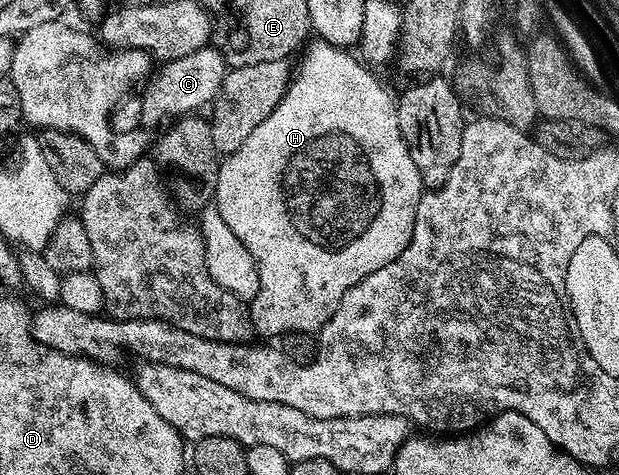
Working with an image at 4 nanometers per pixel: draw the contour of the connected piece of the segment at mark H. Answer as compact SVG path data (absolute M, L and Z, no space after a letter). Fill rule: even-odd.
M314 39L305 46L305 53L306 61L299 63L298 74L296 72L293 74L279 105L260 123L256 131L249 135L238 151L227 156L224 163L219 164L218 182L214 192L214 201L220 215L224 215L228 227L232 227L233 233L236 234L236 239L240 239L244 247L248 247L260 275L260 291L248 305L250 322L259 334L265 333L266 336L275 339L290 332L314 333L316 327L328 323L328 319L337 311L338 304L342 302L349 289L356 287L356 283L360 283L368 275L372 275L372 271L380 271L380 267L392 263L392 259L396 259L396 255L400 255L400 251L404 251L404 247L408 247L412 239L412 227L416 223L416 207L424 192L420 171L412 165L408 143L401 134L395 94L390 94L370 74L373 72L353 52L345 48Z

